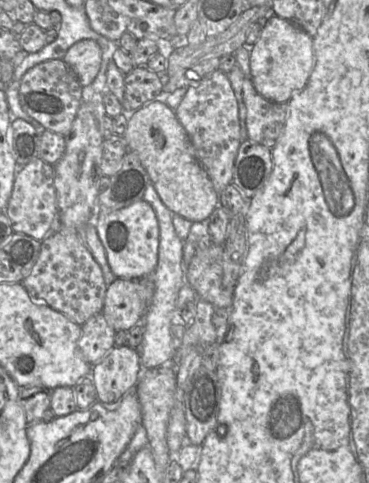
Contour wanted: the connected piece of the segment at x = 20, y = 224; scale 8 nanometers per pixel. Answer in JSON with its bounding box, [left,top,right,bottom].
[4,158,56,241]

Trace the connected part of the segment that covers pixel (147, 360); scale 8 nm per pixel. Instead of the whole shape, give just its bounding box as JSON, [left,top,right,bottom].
[134,183,186,369]

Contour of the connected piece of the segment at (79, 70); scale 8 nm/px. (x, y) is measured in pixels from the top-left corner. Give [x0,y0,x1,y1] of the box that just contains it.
[63,39,102,87]

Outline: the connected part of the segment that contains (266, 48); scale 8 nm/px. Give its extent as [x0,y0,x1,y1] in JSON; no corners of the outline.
[250,15,314,103]

